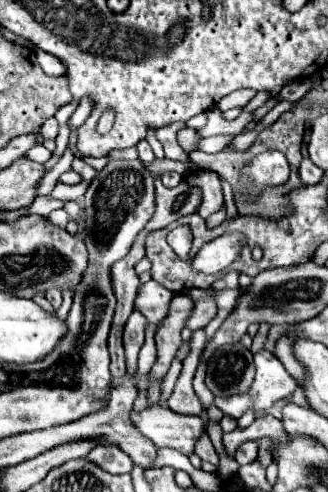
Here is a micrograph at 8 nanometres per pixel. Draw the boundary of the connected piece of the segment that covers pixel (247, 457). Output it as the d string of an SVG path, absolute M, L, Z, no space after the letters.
M246 441L238 447L236 451L236 461L238 465L246 465L246 463L254 463L258 457L258 441Z

